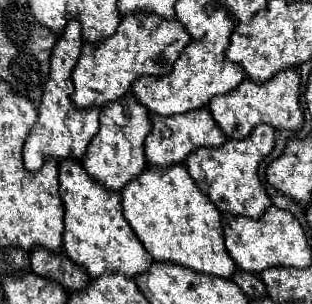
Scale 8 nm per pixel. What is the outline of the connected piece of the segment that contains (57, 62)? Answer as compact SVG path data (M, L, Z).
M69 20L51 52L51 72L49 72L49 80L45 82L45 88L43 88L39 120L35 122L35 126L31 128L31 132L23 144L23 160L25 160L25 168L29 172L37 172L47 158L55 158L55 160L83 158L91 138L99 132L99 112L101 110L95 106L89 110L79 110L71 102L71 94L73 94L71 70L77 64L79 54L81 54L81 24L77 20Z

